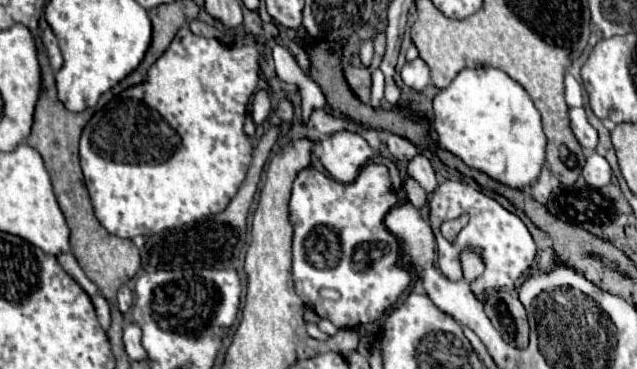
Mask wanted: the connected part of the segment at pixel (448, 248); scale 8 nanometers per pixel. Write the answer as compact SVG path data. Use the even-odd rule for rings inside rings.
M454 180L442 182L434 190L434 196L432 196L428 208L430 208L428 220L430 220L430 226L434 230L436 244L438 244L438 268L442 270L442 274L448 280L462 280L458 254L460 254L460 250L464 250L468 246L470 248L482 248L484 262L486 262L484 274L470 284L470 290L474 294L482 294L482 292L490 292L490 290L498 290L498 288L514 288L516 280L532 266L534 256L536 256L536 242L534 242L532 234L528 232L526 224L514 212L506 210L498 200L494 200L494 198L486 196L484 192L472 188L470 184L462 184L462 182L454 182ZM462 212L466 212L470 216L470 220L460 230L456 240L448 242L440 234L440 224L444 220L458 218Z

